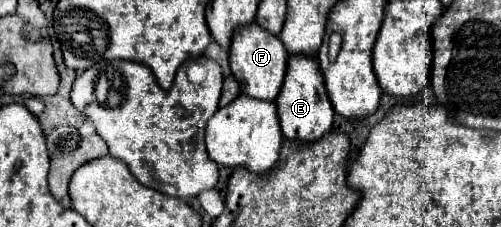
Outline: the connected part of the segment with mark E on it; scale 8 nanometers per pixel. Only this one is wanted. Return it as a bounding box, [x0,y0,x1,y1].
[276,58,334,142]

